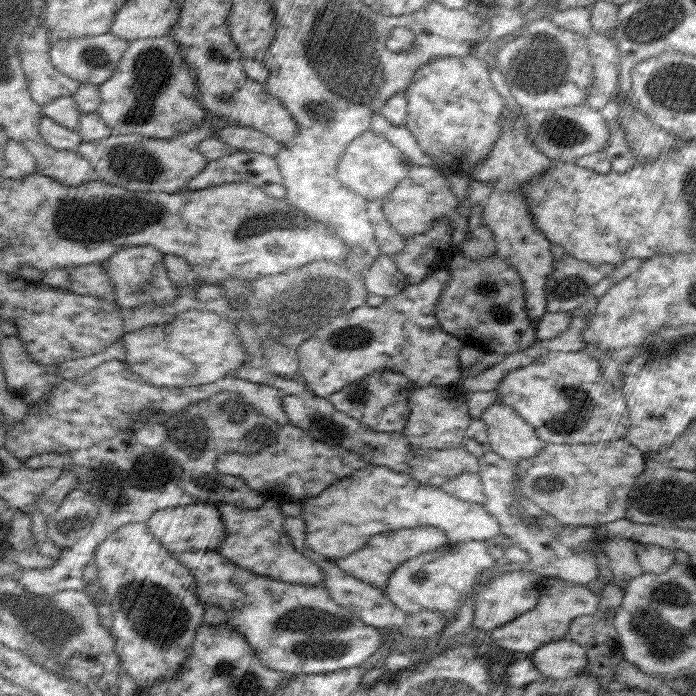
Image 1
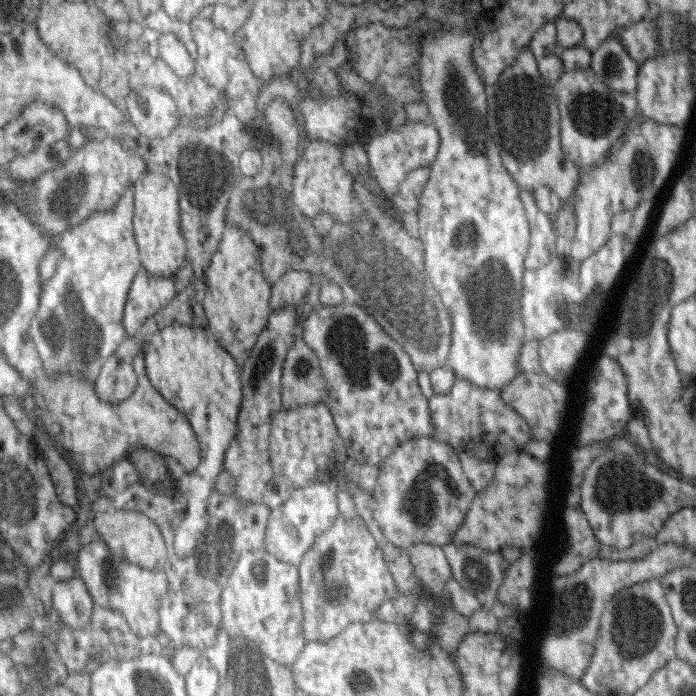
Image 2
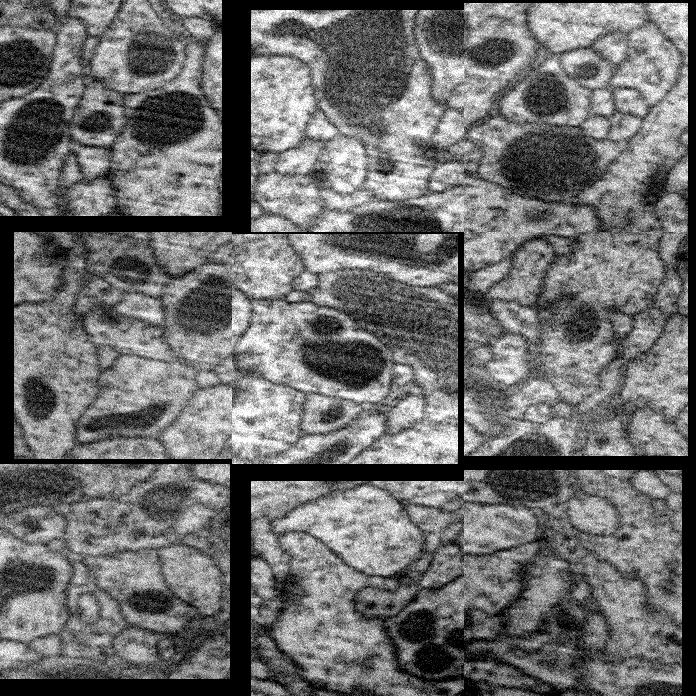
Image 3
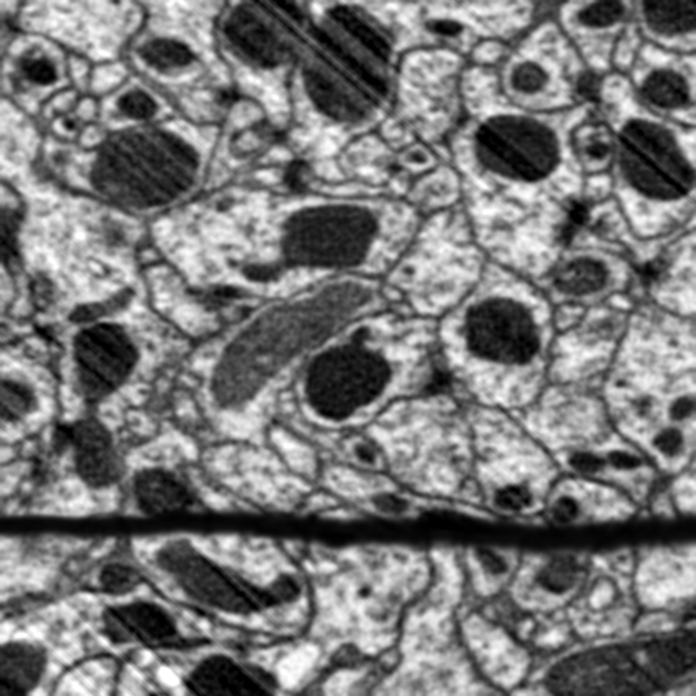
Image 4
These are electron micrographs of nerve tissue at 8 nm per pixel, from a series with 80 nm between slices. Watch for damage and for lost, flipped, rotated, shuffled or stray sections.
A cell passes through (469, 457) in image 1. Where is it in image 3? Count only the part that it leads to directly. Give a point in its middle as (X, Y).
(269, 496)

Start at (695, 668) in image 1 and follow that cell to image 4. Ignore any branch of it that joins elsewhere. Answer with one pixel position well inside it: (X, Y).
(681, 559)

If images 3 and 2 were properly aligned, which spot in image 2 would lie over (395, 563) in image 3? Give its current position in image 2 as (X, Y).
(156, 348)

